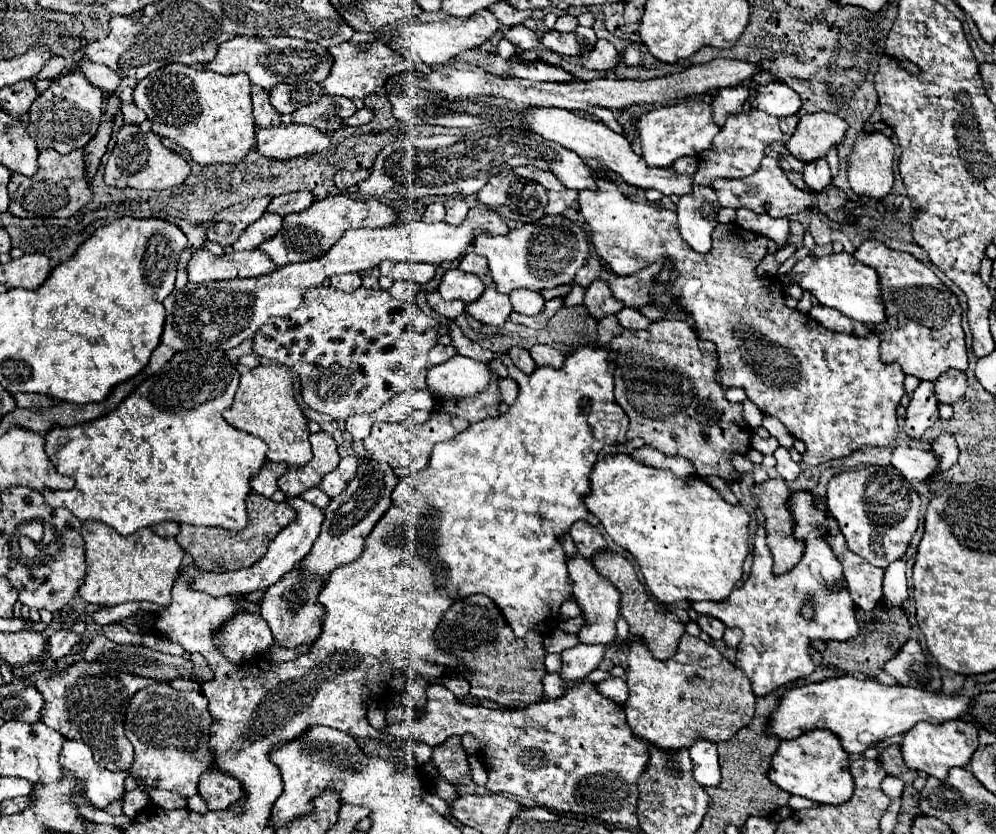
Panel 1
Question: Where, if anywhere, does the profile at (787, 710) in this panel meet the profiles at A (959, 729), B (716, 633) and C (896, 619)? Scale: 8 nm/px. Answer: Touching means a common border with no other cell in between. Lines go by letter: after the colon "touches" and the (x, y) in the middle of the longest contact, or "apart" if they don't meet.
A: touches (931, 723)
B: apart
C: touches (860, 675)

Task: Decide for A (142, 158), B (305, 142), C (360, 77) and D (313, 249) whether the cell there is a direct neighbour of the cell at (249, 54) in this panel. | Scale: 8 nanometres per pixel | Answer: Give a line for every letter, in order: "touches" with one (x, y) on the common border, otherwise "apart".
A: apart
B: apart
C: touches (330, 66)
D: apart

